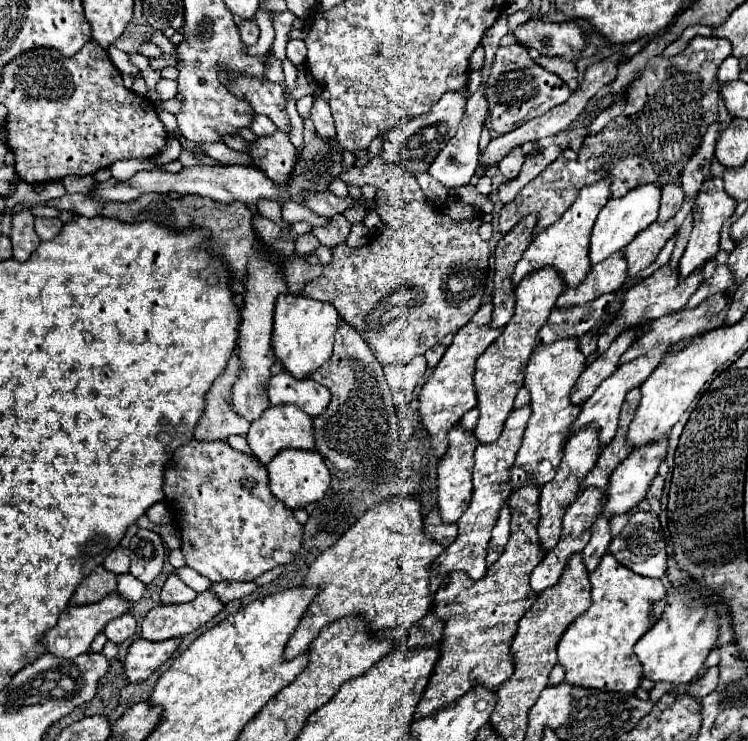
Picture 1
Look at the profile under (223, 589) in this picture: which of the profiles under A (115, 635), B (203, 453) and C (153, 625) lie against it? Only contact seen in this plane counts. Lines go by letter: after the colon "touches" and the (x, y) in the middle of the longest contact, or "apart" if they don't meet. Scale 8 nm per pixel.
A: apart
B: touches (233, 580)
C: touches (217, 597)

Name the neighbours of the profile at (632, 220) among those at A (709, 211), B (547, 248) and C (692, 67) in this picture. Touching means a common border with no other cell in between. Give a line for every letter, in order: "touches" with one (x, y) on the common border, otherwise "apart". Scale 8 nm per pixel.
A: apart
B: touches (591, 230)
C: touches (636, 188)

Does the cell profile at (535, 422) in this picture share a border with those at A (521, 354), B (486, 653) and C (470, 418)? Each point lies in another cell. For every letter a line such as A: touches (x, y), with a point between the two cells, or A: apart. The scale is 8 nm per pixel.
A: touches (526, 365)
B: touches (526, 484)
C: apart

